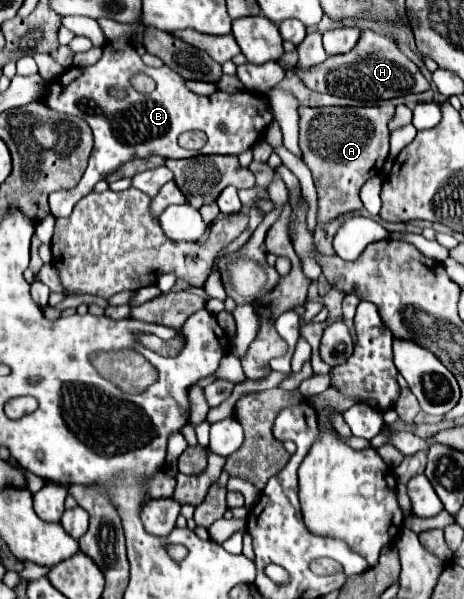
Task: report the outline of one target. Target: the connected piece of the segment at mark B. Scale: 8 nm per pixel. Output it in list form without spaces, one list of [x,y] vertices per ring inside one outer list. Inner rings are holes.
[[[121,36],[117,40],[109,40],[105,46],[103,46],[103,56],[89,68],[77,68],[77,66],[71,66],[69,70],[65,70],[65,74],[61,74],[47,90],[47,96],[45,96],[45,102],[47,106],[51,108],[67,108],[69,114],[75,114],[75,116],[81,116],[93,130],[93,138],[95,138],[95,146],[93,146],[93,152],[91,152],[91,158],[89,158],[89,166],[81,178],[81,182],[71,188],[71,190],[57,190],[53,192],[53,196],[49,196],[49,210],[55,218],[67,218],[73,210],[73,206],[83,198],[87,196],[93,186],[103,180],[107,174],[111,174],[113,170],[117,170],[123,162],[127,160],[133,160],[135,156],[137,158],[147,158],[147,156],[163,156],[163,158],[191,158],[195,155],[227,155],[227,156],[239,156],[243,154],[245,150],[253,148],[253,144],[261,138],[261,132],[275,120],[273,116],[273,110],[267,102],[267,98],[263,96],[257,96],[257,94],[249,94],[249,92],[237,92],[237,94],[227,94],[227,92],[213,92],[211,96],[197,96],[193,94],[191,90],[187,90],[185,86],[185,80],[173,72],[171,68],[167,66],[161,66],[161,68],[149,68],[143,64],[141,56],[135,52],[135,46],[129,42],[129,38]],[[135,74],[147,74],[155,80],[157,88],[145,96],[145,94],[139,94],[133,86],[131,86],[131,76]],[[109,86],[121,86],[121,88],[127,88],[127,98],[125,100],[117,100],[117,98],[111,98],[107,94],[107,88]],[[219,122],[225,122],[227,124],[227,130],[221,130],[219,128]],[[187,130],[203,130],[207,134],[207,144],[199,150],[199,152],[193,152],[193,150],[183,150],[179,144],[177,144],[177,136],[181,132],[187,132]]]

